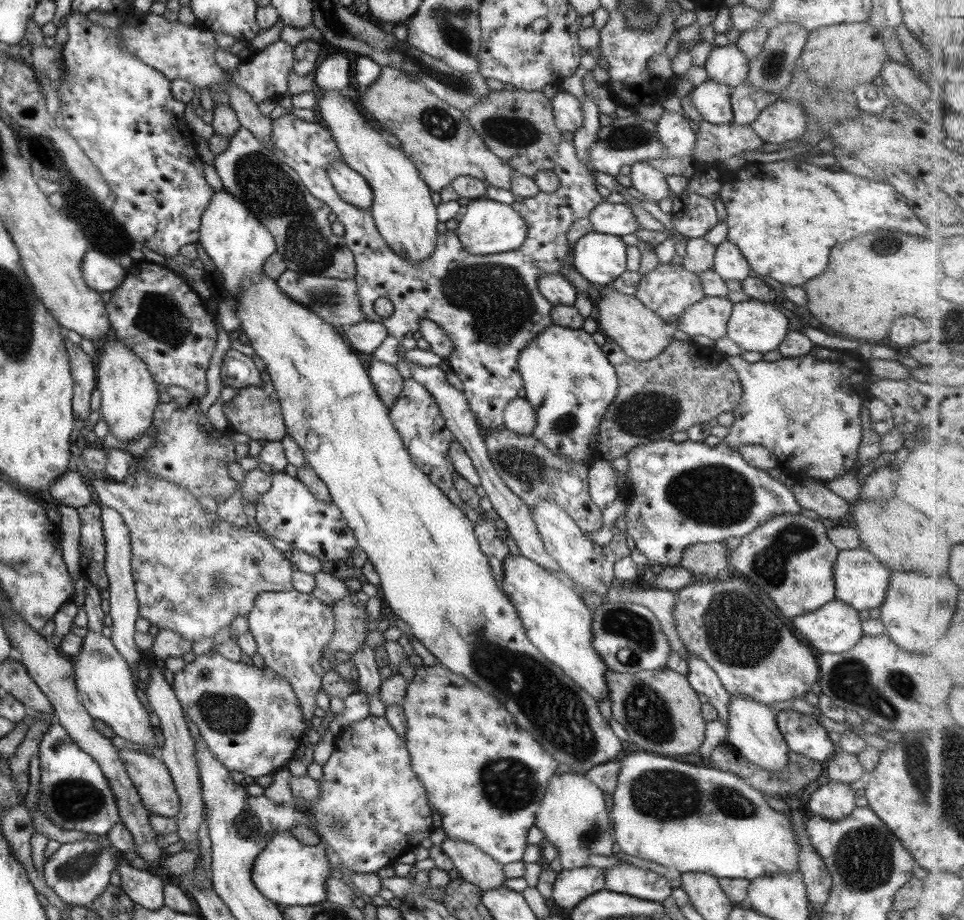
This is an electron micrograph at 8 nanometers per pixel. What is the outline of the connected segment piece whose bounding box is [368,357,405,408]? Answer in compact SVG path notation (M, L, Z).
M374 357L370 362L368 374L381 401L389 408L402 392L405 380L395 365L378 361Z

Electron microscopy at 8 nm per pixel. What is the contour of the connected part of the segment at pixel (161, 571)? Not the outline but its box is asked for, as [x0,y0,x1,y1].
[68,447,296,642]

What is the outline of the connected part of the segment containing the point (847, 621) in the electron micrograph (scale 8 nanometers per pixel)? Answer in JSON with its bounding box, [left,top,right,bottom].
[792,598,864,655]

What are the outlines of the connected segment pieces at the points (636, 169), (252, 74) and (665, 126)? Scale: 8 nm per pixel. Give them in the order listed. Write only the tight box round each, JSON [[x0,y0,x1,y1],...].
[[631,161,672,202],[232,40,294,104],[657,112,696,158]]

